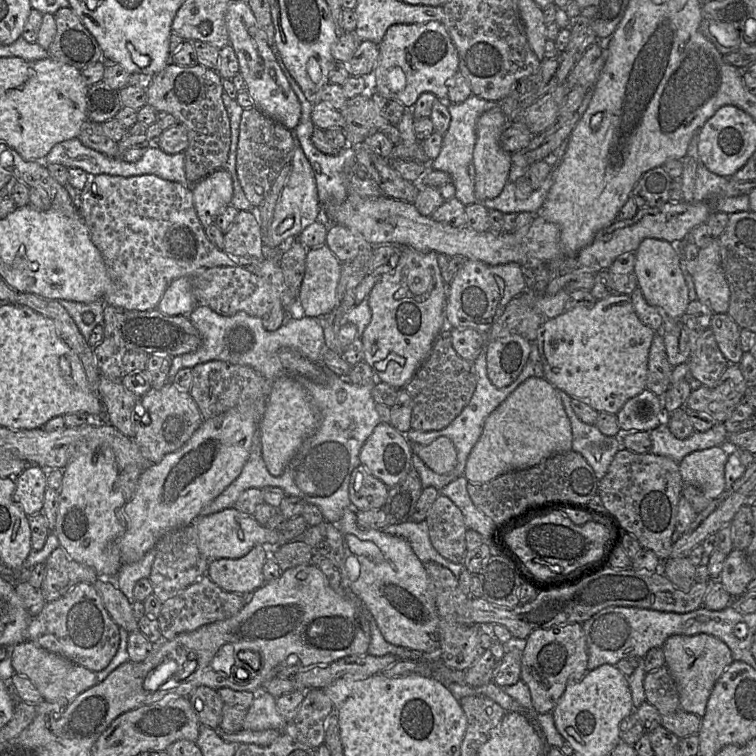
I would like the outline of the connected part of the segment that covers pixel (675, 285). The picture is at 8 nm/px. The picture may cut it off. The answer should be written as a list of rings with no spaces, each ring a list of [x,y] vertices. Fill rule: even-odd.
[[[646,238],[635,251],[635,274],[638,288],[649,305],[658,308],[666,317],[680,320],[690,302],[689,291],[680,269],[680,251],[661,239]]]

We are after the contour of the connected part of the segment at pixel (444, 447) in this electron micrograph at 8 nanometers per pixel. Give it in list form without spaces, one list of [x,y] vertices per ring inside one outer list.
[[[441,436],[417,449],[424,464],[437,474],[447,474],[456,466],[457,453],[452,441]]]

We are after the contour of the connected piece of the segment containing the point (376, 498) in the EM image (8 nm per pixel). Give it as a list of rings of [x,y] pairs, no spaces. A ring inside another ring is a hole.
[[[362,464],[351,473],[349,499],[355,510],[380,509],[386,502],[389,488]]]

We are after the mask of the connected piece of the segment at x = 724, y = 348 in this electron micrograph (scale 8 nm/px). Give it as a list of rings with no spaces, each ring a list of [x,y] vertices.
[[[713,314],[710,323],[716,342],[730,364],[739,364],[743,350],[740,343],[740,326],[727,314]]]

